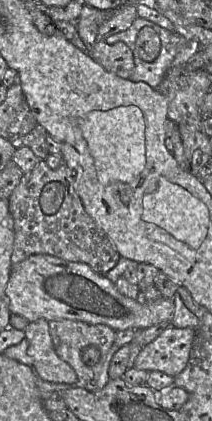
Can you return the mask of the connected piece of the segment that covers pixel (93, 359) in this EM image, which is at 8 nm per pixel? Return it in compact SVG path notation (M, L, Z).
M69 319L50 321L49 327L57 355L74 369L79 380L87 383L88 391L100 391L91 388L94 379L93 367L106 360L109 350L114 345L117 330L105 324L91 325Z

